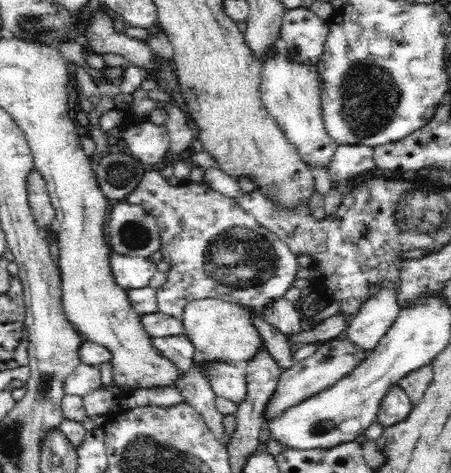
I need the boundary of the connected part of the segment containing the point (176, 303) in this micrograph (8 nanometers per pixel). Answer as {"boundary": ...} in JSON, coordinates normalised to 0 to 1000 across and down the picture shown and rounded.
{"boundary":[[[328,355],[306,397],[284,410],[277,425],[319,438],[319,444],[328,446],[350,471],[361,550],[379,562],[370,575],[370,594],[346,611],[355,662],[401,677],[408,647],[419,636],[457,630],[519,638],[550,660],[572,655],[583,662],[583,653],[599,645],[603,634],[625,628],[656,594],[652,590],[665,564],[659,556],[663,543],[647,535],[641,518],[574,476],[557,450],[528,442],[523,423],[470,400],[457,381],[377,391],[350,359]]]}

